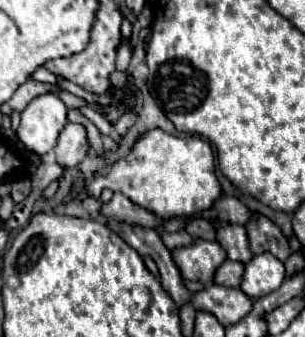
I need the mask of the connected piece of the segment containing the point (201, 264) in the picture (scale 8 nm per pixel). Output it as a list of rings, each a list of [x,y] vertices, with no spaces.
[[[195,240],[189,246],[175,248],[171,256],[175,258],[183,280],[201,282],[205,286],[211,284],[217,266],[227,258],[225,250],[217,242],[207,240]]]

